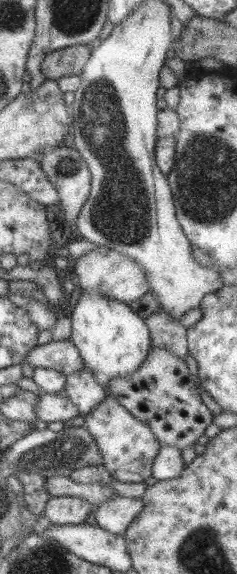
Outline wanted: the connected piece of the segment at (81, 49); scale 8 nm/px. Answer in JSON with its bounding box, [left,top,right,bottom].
[40,44,91,80]

